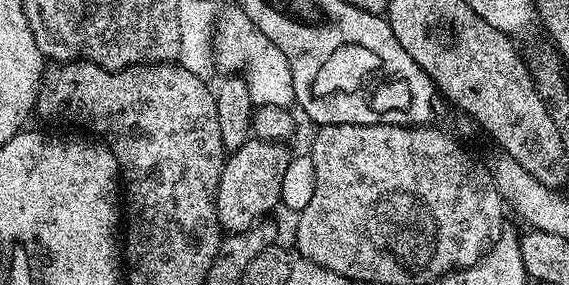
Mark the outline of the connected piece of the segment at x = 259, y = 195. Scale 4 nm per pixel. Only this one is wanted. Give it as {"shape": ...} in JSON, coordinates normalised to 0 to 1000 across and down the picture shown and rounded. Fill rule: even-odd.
{"shape":[[[438,495],[397,547],[378,695],[378,744],[394,814],[434,811],[492,723],[494,635],[515,547],[501,519],[496,498]]]}

